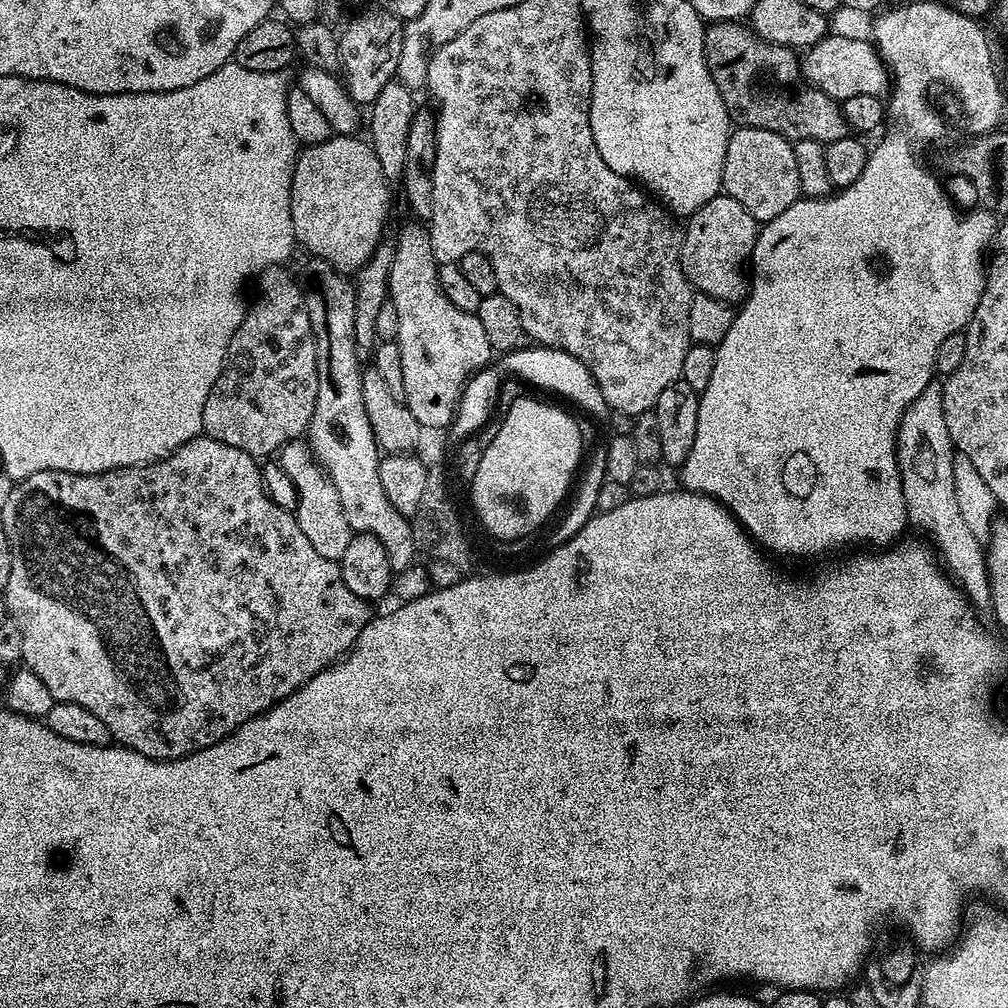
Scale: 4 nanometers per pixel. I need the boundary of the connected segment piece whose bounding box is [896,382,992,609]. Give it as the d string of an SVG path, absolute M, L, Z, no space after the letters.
M933 382L910 402L902 414L896 431L896 457L902 482L902 494L908 507L908 523L932 536L931 543L949 577L977 609L989 607L992 595L988 581L988 558L985 545L966 526L954 495L954 462L956 456L946 430L946 414L942 410L943 383Z

